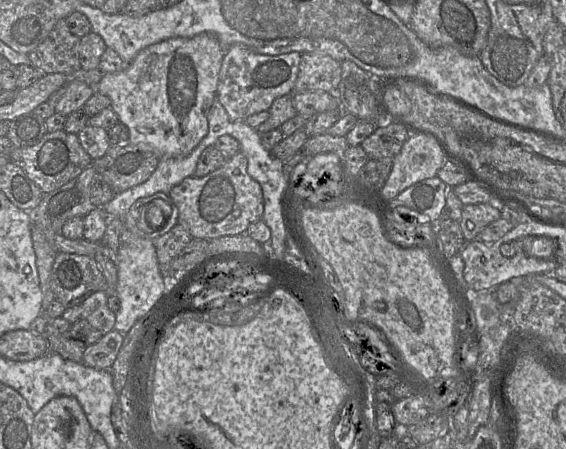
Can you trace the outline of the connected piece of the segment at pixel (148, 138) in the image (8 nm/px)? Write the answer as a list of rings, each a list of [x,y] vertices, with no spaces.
[[[202,33],[192,38],[171,38],[162,42],[150,45],[141,50],[132,62],[120,72],[106,73],[94,86],[94,91],[109,97],[110,107],[117,114],[119,122],[123,123],[129,130],[129,142],[131,144],[147,144],[159,157],[183,157],[190,154],[208,133],[208,111],[216,98],[216,90],[219,81],[219,73],[222,66],[225,50],[221,47],[218,39],[209,33]]]

